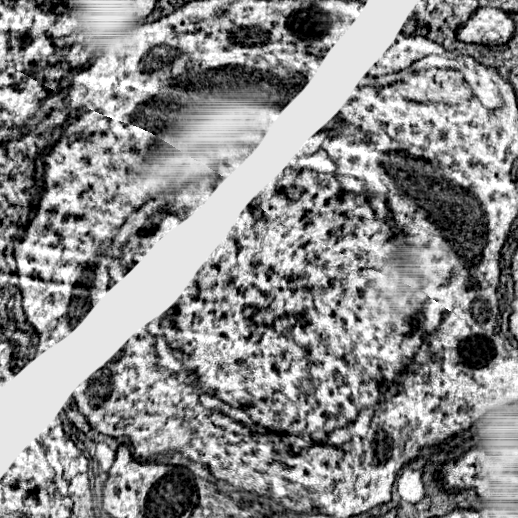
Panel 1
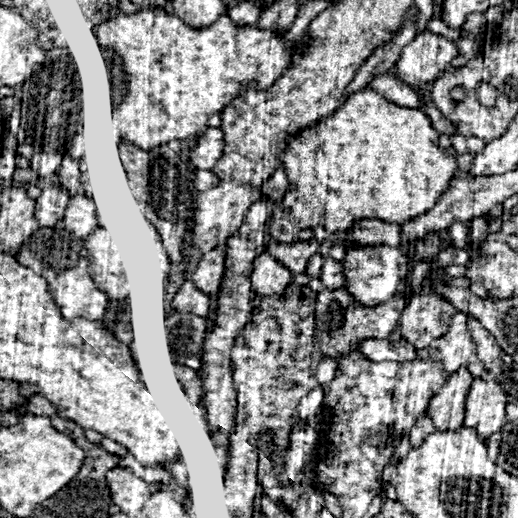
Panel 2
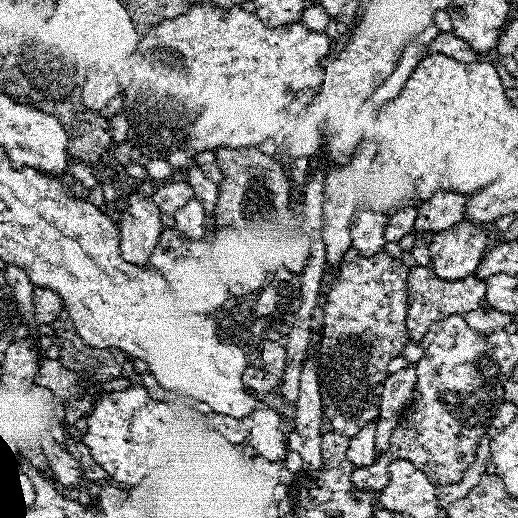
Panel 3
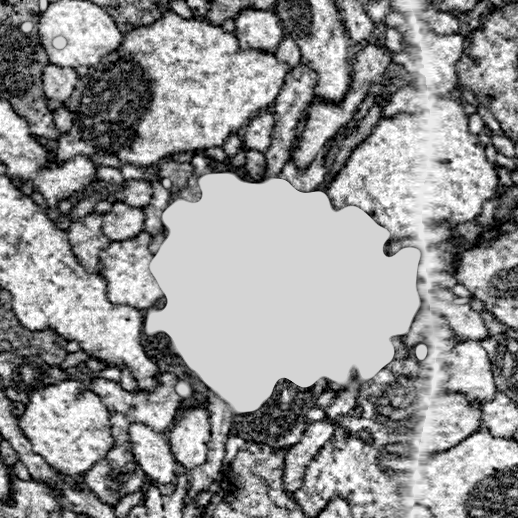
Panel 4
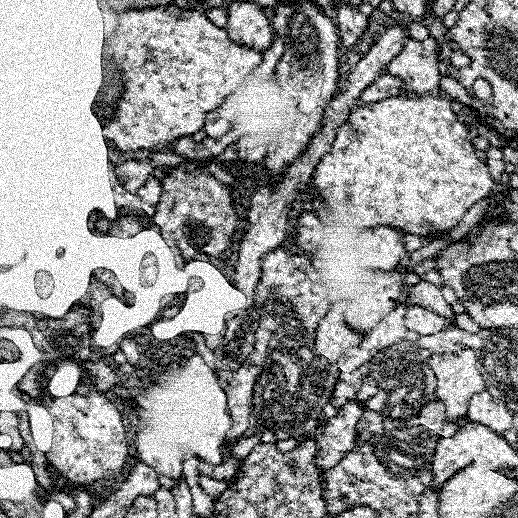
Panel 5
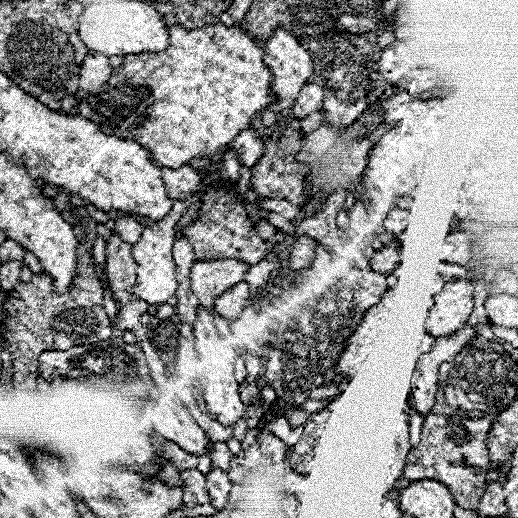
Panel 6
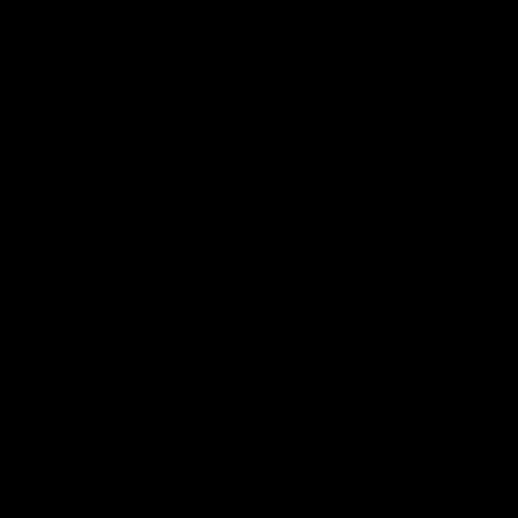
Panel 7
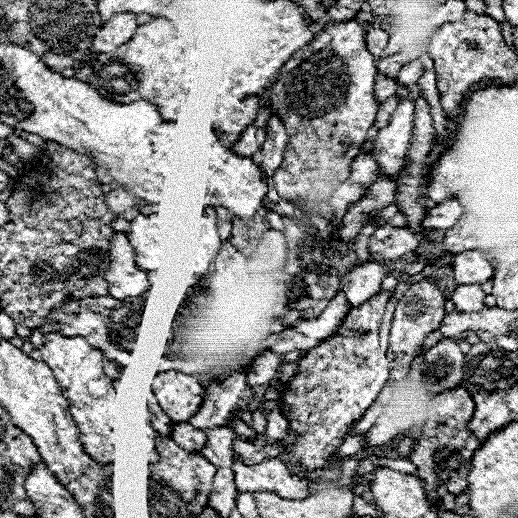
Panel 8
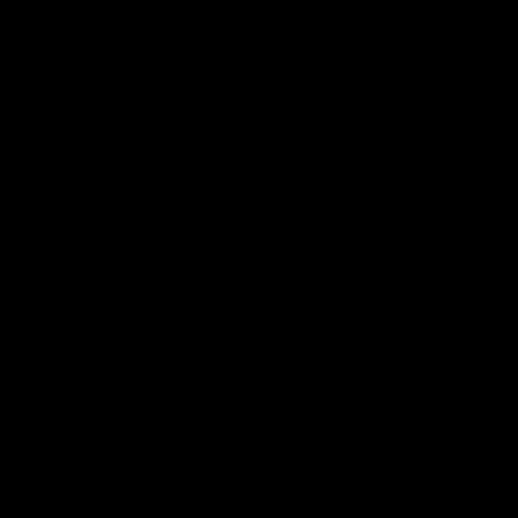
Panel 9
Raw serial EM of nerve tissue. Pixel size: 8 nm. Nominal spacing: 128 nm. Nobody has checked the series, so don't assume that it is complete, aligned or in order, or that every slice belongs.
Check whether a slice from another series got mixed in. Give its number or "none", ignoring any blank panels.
1

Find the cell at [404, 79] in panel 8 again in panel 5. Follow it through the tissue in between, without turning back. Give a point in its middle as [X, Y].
[386, 87]

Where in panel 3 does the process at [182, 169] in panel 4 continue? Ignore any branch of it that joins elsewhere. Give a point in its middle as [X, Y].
[213, 173]

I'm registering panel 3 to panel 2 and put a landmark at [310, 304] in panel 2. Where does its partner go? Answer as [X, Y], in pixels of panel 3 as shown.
[400, 271]

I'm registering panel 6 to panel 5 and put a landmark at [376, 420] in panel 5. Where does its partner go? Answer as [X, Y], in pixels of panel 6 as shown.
[439, 391]

